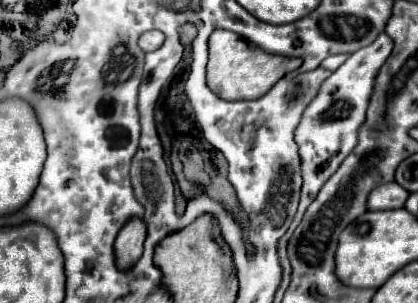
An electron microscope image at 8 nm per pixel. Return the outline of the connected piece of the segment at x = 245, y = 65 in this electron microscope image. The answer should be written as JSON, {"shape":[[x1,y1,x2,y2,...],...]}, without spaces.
{"shape":[[216,29,210,35,210,61,208,61,208,87,226,101,238,101,238,99,256,99,262,97,276,81,280,81,286,73,296,71,302,61,300,59,288,59,280,55,270,55,262,51,260,47,248,43,238,33]]}

